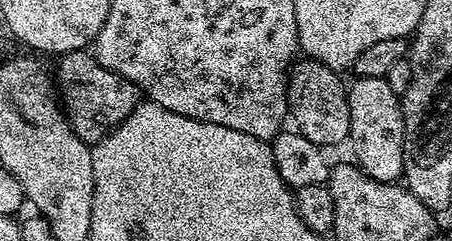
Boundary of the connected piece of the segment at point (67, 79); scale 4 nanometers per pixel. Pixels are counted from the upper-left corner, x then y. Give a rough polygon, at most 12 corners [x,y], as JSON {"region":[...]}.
{"region":[[87,50],[53,66],[57,97],[94,144],[141,101],[137,87]]}

